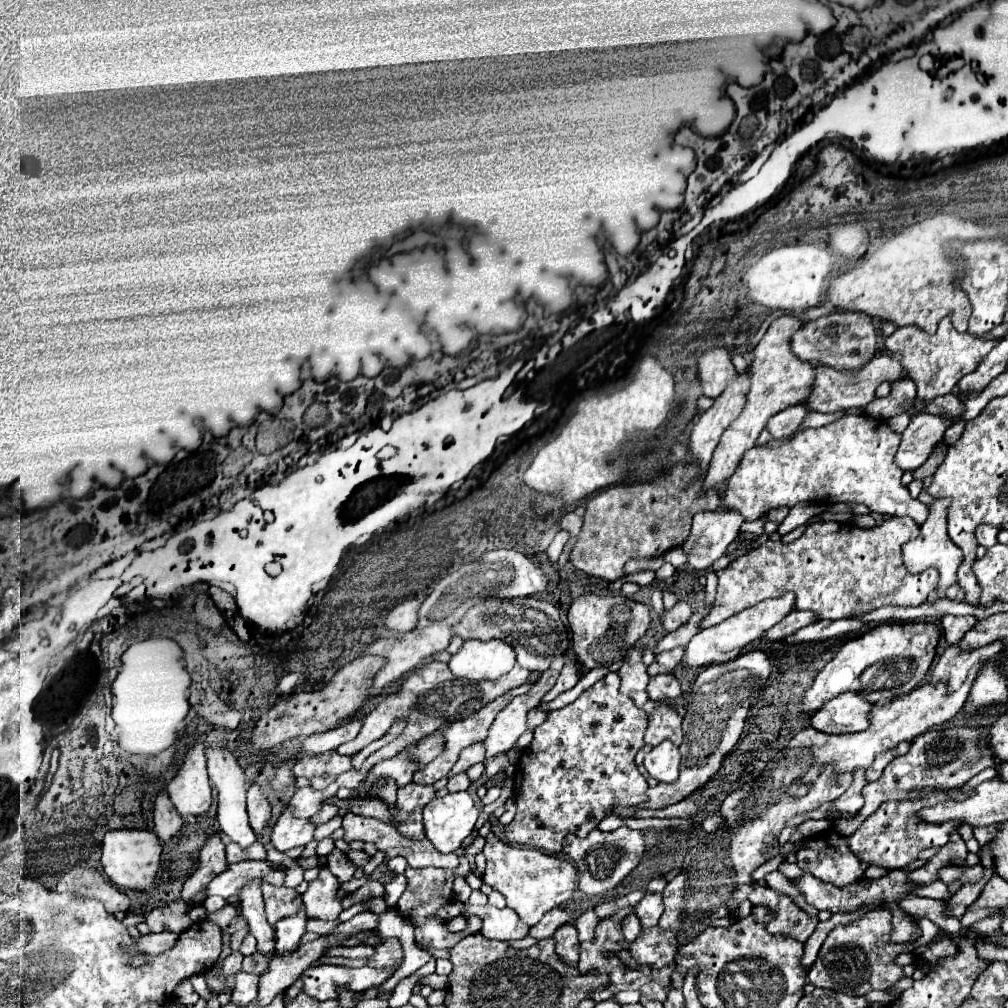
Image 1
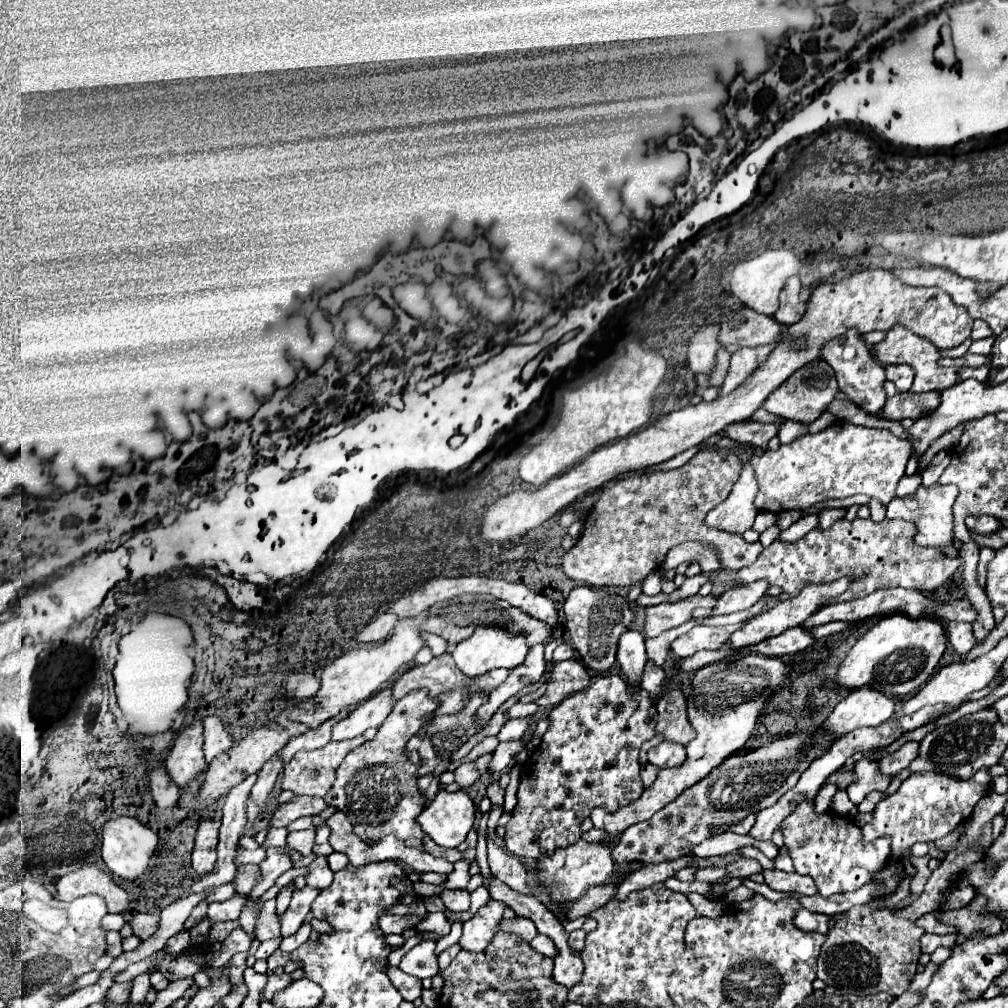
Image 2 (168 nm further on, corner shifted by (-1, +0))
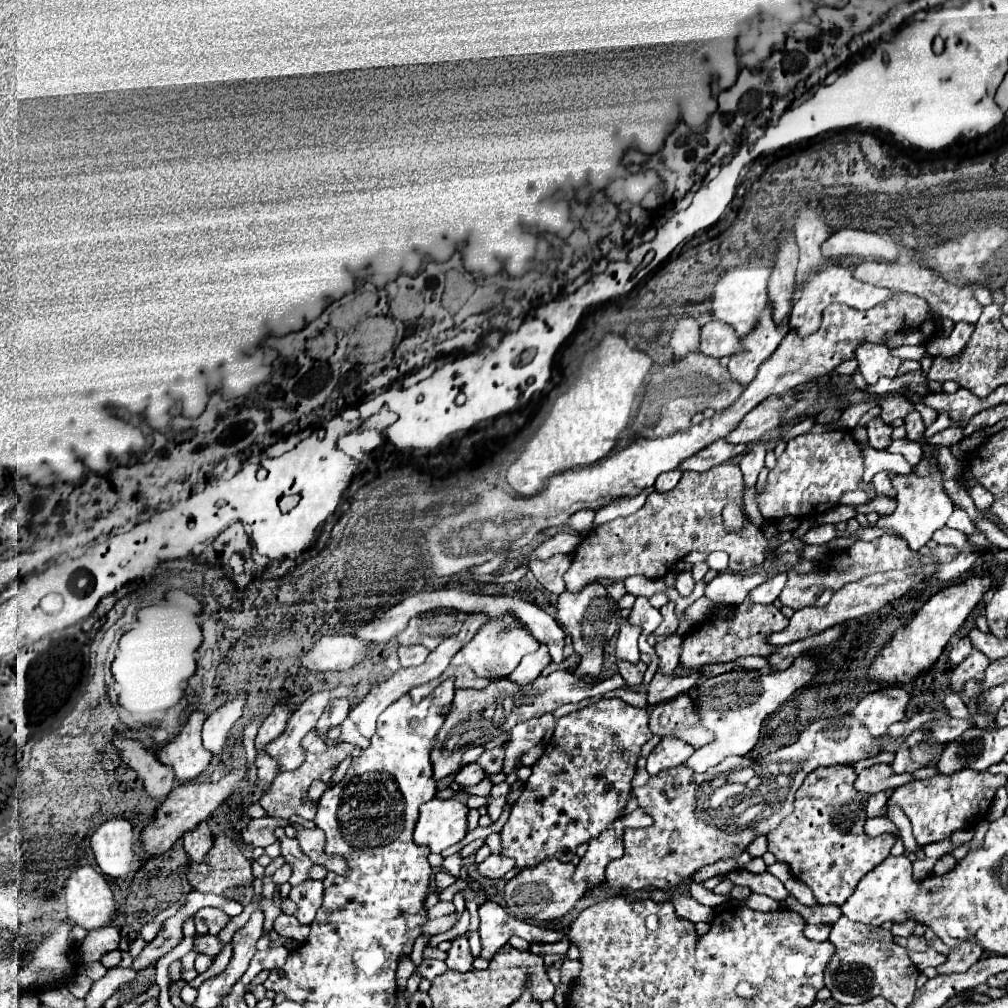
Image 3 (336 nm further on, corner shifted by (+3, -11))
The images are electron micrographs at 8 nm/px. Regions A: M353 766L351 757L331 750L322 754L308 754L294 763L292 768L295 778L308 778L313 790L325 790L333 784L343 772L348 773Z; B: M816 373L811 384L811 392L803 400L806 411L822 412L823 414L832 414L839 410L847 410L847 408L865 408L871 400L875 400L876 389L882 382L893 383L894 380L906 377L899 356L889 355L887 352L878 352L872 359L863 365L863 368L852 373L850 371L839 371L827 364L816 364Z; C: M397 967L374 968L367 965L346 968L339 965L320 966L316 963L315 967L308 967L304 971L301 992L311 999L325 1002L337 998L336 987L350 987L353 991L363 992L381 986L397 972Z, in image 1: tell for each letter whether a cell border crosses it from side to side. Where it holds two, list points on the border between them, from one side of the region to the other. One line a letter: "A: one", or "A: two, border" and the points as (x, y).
A: one
B: one
C: one

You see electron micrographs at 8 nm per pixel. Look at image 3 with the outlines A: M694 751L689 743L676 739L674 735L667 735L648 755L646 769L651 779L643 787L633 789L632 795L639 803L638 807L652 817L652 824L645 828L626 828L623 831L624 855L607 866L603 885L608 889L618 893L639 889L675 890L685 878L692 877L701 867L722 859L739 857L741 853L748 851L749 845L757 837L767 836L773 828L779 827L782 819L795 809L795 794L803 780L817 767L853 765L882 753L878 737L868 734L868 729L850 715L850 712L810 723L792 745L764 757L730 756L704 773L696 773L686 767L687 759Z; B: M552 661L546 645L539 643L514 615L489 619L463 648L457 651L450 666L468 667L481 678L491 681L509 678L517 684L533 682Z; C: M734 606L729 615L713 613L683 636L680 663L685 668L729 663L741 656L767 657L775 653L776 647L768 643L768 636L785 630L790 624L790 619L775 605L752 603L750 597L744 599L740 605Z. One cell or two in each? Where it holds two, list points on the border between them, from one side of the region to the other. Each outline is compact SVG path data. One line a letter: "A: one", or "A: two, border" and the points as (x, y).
A: two, border (685, 764), (678, 764), (651, 776)
B: two, border (542, 644), (533, 652), (528, 653), (516, 665), (508, 677)
C: one

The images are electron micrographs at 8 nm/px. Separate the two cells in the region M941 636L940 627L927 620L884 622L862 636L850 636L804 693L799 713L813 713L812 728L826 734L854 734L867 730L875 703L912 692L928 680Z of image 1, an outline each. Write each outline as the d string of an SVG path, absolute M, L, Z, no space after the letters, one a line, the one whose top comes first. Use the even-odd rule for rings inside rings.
M927 620L884 622L864 632L862 636L850 636L838 649L838 653L825 663L822 671L804 693L799 713L815 713L823 704L845 692L858 692L873 704L912 692L928 680L941 636L940 627Z
M845 692L813 713L811 726L833 735L862 732L871 725L873 705L858 692Z

